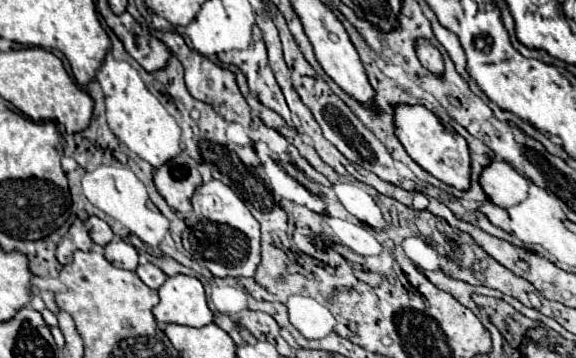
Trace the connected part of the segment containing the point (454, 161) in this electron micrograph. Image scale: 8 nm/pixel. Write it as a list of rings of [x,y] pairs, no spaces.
[[[400,105],[396,107],[396,135],[400,143],[404,145],[406,153],[428,173],[432,173],[436,179],[440,179],[446,185],[452,185],[454,189],[468,191],[470,189],[470,151],[464,137],[460,137],[454,129],[446,129],[444,123],[426,107],[416,105]]]

